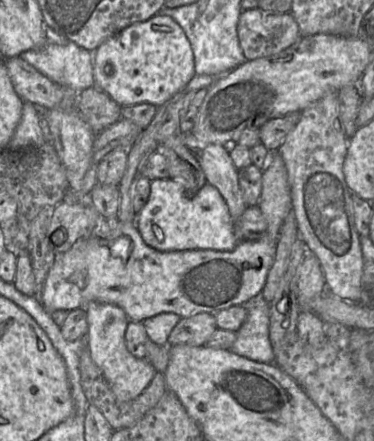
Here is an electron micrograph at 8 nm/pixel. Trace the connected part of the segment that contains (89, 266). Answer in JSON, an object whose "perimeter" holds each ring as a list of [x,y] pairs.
{"perimeter":[[[272,152],[262,172],[262,192],[258,208],[267,222],[267,229],[260,239],[239,241],[230,252],[215,250],[159,252],[144,243],[135,222],[111,222],[110,229],[106,229],[102,235],[80,239],[66,252],[55,254],[42,293],[43,308],[51,314],[57,310],[81,309],[90,302],[113,304],[122,308],[130,321],[142,323],[145,319],[162,313],[175,313],[180,318],[186,318],[202,312],[216,314],[232,306],[245,305],[260,295],[264,288],[267,274],[275,261],[279,230],[284,219],[292,213],[287,169],[278,152]]]}

